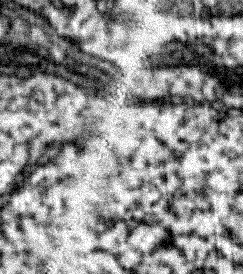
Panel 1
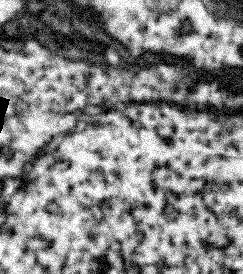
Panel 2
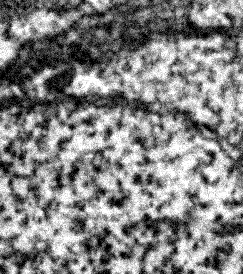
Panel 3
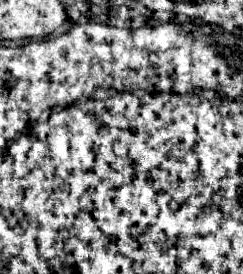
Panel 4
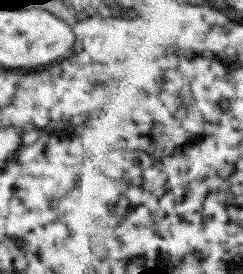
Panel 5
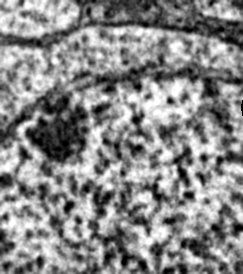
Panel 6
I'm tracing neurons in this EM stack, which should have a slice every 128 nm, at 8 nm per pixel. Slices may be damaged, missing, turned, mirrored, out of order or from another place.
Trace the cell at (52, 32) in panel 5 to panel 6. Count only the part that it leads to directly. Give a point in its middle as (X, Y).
(31, 11)

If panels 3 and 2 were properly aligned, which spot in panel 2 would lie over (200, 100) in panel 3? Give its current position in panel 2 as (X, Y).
(29, 96)

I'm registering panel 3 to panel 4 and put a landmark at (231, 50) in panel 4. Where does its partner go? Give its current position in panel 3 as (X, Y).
(11, 50)

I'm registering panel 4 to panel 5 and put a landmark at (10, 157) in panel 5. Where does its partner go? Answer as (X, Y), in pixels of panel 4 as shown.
(12, 132)

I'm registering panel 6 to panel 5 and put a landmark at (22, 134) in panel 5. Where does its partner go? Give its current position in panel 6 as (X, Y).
(24, 109)

